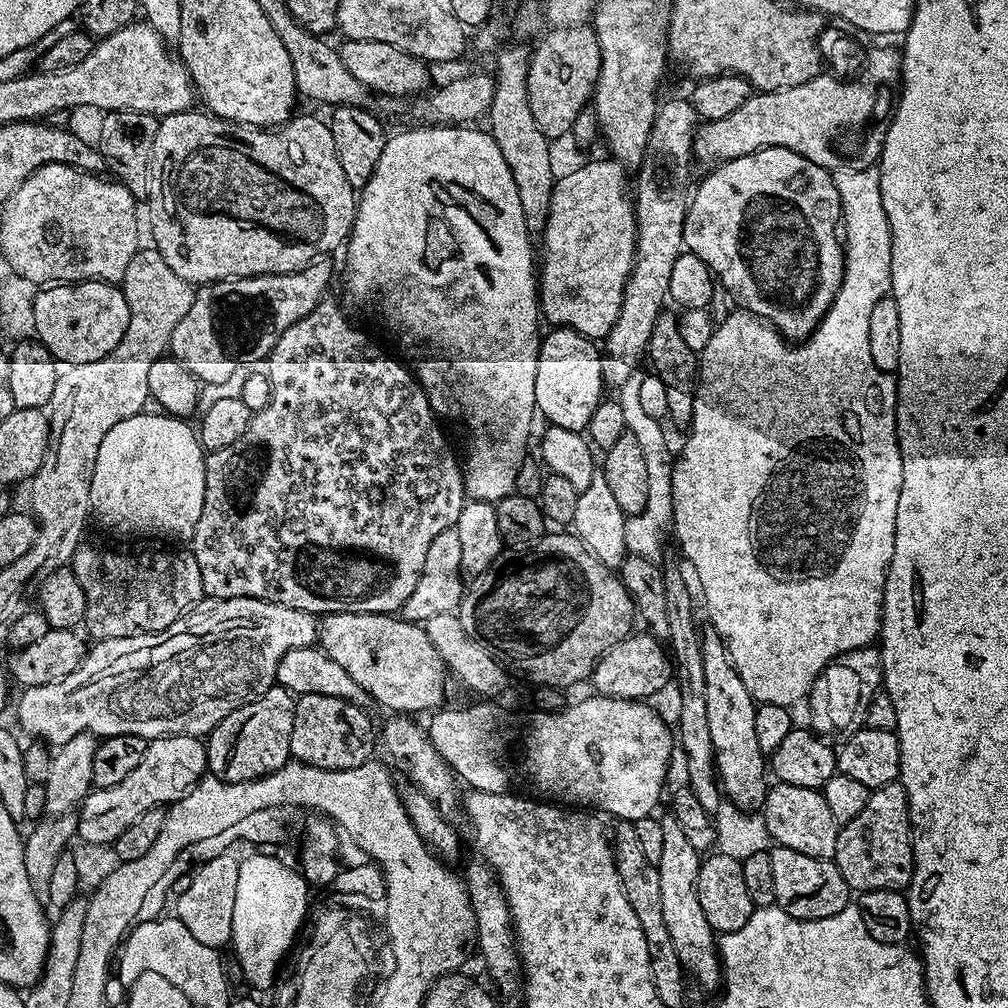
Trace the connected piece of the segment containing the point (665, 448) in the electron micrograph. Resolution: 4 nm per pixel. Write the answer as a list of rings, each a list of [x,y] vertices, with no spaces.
[[[637,370],[630,375],[626,382],[617,389],[616,399],[625,415],[627,431],[634,435],[641,445],[642,454],[645,455],[646,470],[649,475],[649,497],[642,515],[634,515],[634,526],[626,524],[626,532],[636,532],[636,541],[627,544],[629,552],[636,548],[635,556],[644,557],[647,560],[661,561],[665,548],[664,540],[666,530],[669,531],[673,518],[673,466],[675,464],[674,452],[670,450],[670,444],[662,427],[663,423],[651,418],[643,409],[639,400],[639,388],[642,387],[642,378],[645,373]]]

